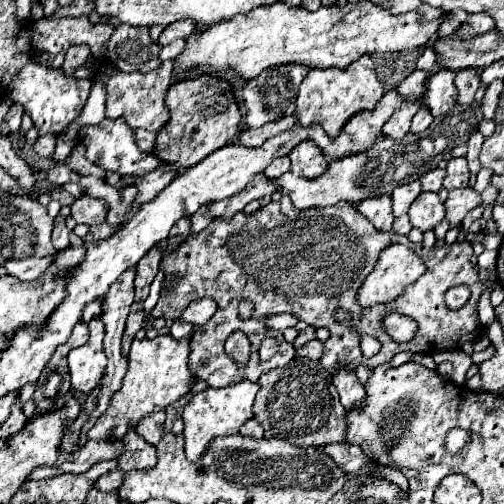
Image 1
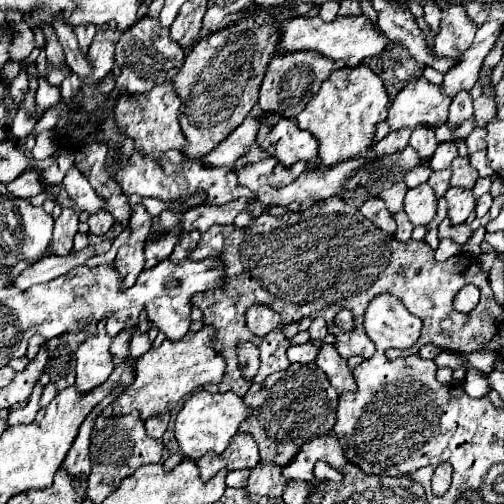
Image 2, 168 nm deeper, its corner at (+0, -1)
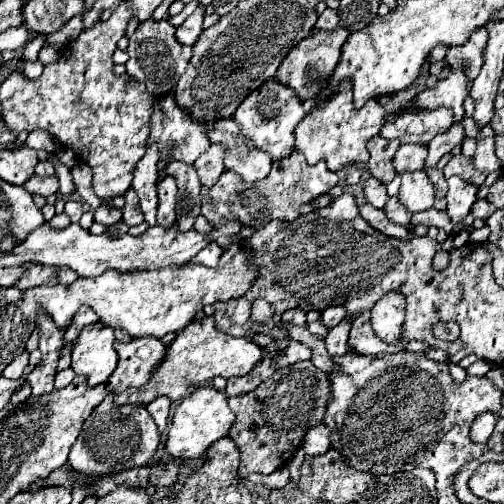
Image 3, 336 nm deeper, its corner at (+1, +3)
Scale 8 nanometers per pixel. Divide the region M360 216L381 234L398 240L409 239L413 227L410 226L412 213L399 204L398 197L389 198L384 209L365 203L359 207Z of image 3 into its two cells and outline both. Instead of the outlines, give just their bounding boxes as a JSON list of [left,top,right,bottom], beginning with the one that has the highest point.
[[383,197,413,230],[359,203,412,240]]

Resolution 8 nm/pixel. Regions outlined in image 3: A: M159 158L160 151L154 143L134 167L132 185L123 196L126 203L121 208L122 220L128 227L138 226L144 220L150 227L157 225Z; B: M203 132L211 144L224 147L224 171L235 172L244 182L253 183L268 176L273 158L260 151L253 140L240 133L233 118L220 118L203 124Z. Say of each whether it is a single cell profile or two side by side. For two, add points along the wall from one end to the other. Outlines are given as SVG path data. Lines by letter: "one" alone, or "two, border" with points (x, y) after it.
A: two, border (131, 186), (139, 199), (140, 211), (145, 219)
B: one

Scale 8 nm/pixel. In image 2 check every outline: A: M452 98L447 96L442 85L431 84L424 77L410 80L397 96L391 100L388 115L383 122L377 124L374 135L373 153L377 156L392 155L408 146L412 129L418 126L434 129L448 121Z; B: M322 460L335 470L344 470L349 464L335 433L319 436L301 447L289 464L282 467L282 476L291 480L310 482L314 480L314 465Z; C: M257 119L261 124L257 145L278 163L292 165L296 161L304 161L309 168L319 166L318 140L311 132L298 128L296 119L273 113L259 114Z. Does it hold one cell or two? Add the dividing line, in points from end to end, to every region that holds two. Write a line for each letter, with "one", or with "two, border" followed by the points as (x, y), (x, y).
A: two, border (412, 128), (404, 126), (389, 131), (374, 143)
B: one
C: one

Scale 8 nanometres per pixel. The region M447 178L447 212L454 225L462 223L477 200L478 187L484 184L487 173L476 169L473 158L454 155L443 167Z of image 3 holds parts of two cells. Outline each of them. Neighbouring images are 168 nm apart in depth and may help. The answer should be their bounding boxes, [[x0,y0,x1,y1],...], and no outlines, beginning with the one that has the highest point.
[[443,153,487,187],[447,176,478,225]]

